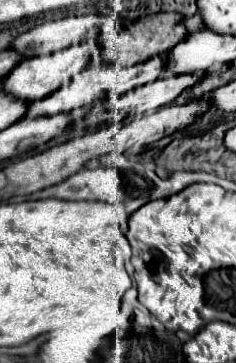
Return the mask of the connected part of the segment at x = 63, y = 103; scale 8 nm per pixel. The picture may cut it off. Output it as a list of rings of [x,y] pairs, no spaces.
[[[158,55],[158,57],[152,57],[144,63],[136,63],[132,67],[120,67],[120,65],[92,65],[88,67],[86,71],[82,71],[80,75],[76,75],[70,85],[64,85],[62,89],[58,89],[58,93],[52,93],[50,97],[42,99],[42,101],[36,101],[36,103],[30,103],[30,109],[28,109],[28,115],[26,117],[40,117],[40,115],[56,115],[56,113],[70,113],[74,109],[80,109],[80,107],[86,107],[86,105],[92,105],[94,101],[100,101],[104,97],[108,97],[110,93],[112,95],[124,95],[126,91],[134,89],[134,87],[140,87],[140,85],[146,85],[146,83],[152,83],[156,81],[162,71],[166,67],[166,55]]]

